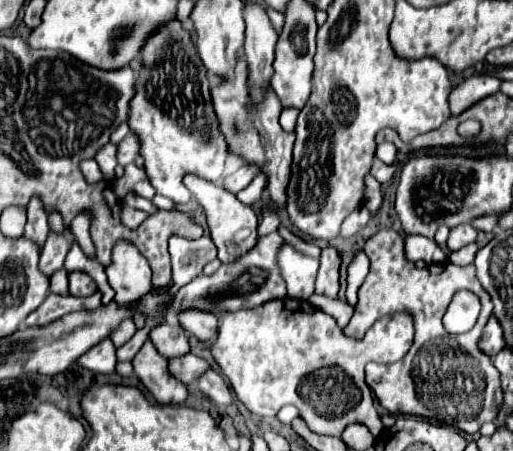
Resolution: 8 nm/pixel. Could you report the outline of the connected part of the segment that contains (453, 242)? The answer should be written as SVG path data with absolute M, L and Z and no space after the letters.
M459 224L455 226L451 232L449 232L449 240L447 240L447 246L449 250L459 250L471 242L475 242L477 238L477 230L471 226L471 224Z

